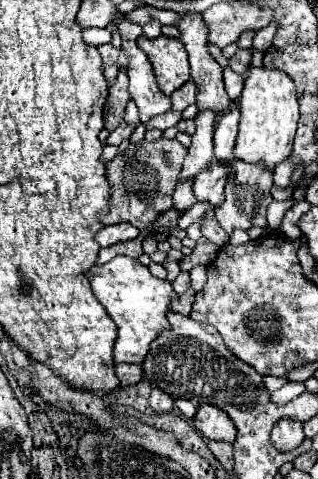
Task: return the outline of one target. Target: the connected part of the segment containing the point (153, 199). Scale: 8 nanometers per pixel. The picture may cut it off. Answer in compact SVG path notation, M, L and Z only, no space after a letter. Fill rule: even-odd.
M158 139L154 143L142 141L138 147L128 145L124 153L118 153L112 161L106 163L106 179L110 185L110 203L108 213L100 213L100 223L132 223L138 229L148 227L160 213L172 207L172 193L178 183L178 171L182 169L184 155L188 147L184 147L176 139Z

